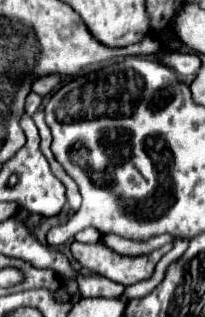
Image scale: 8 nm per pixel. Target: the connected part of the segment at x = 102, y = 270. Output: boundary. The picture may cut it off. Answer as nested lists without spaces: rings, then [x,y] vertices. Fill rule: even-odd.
[[[73,241],[71,253],[87,271],[103,275],[121,285],[133,285],[149,279],[153,275],[157,261],[172,247],[173,242],[164,245],[161,249],[155,249],[149,255],[127,257],[127,255],[115,253],[103,241],[95,241],[95,243]]]

